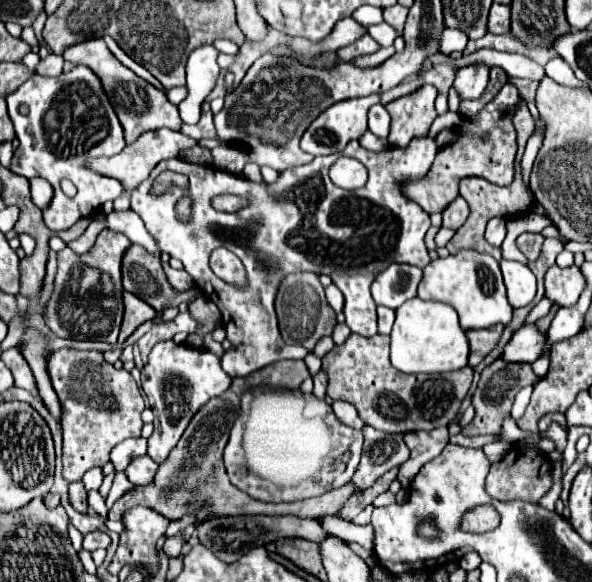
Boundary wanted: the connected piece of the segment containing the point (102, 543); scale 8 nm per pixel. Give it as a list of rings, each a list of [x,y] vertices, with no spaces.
[[[90,532],[84,536],[84,550],[92,552],[98,548],[108,548],[110,546],[110,538],[104,532]]]

